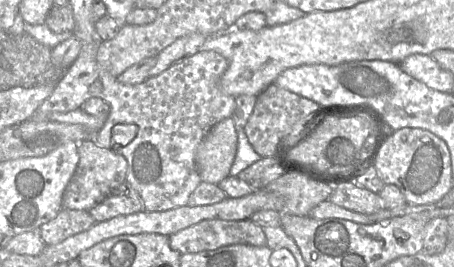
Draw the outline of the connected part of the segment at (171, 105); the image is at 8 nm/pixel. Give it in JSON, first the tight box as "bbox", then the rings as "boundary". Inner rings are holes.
{"bbox":[32,43,235,211],"boundary":[[[97,43],[82,46],[77,59],[64,72],[53,93],[39,106],[32,118],[46,120],[53,113],[80,109],[89,98],[103,99],[108,103],[110,113],[103,127],[91,137],[100,147],[112,149],[126,159],[126,181],[140,195],[144,210],[166,211],[187,205],[190,195],[201,182],[195,163],[197,147],[214,124],[223,118],[231,117],[235,107],[235,97],[224,93],[219,83],[228,67],[228,61],[215,51],[198,51],[174,63],[157,76],[148,77],[136,85],[127,85],[119,82],[98,64],[96,59],[98,48]],[[118,123],[133,123],[138,127],[136,137],[125,146],[115,145],[112,141],[111,131]]]}

